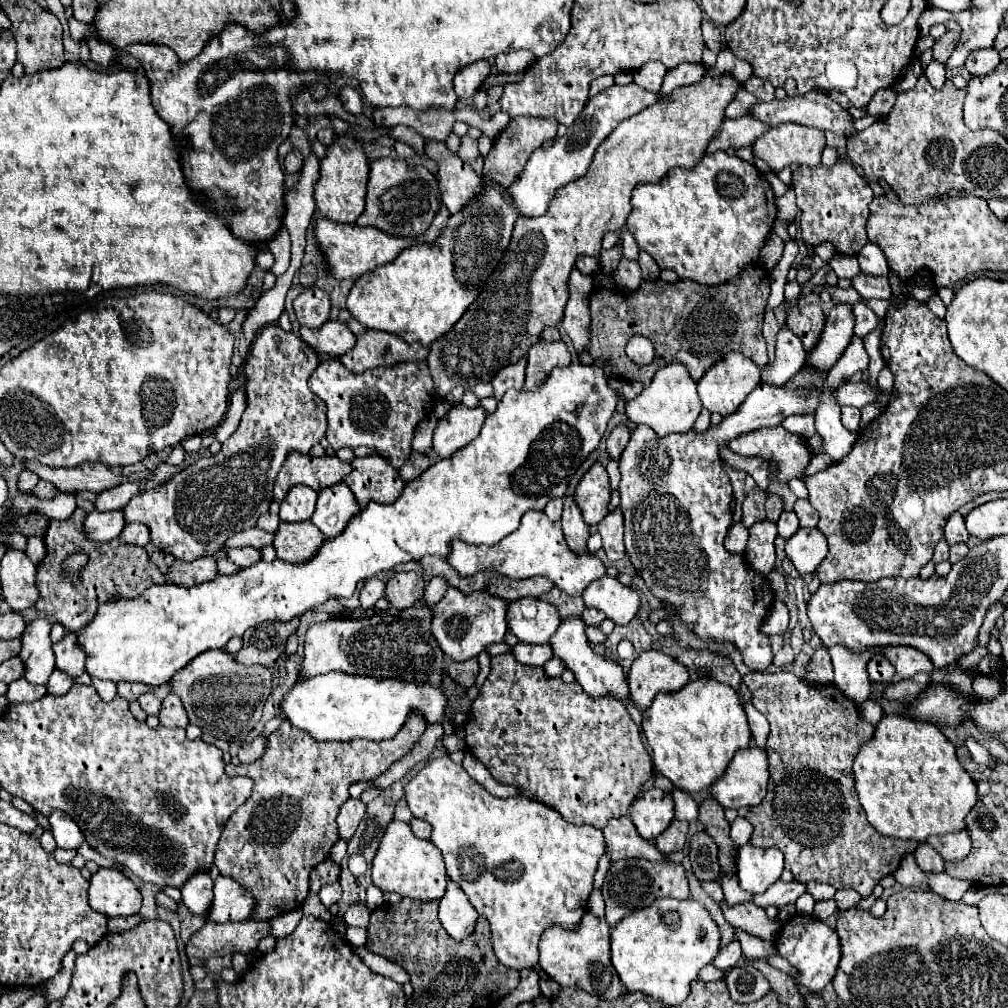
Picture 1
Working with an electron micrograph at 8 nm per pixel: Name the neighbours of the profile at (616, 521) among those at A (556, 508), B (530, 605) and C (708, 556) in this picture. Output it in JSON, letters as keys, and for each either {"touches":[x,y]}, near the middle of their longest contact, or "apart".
{"A":"apart","B":"apart","C":{"touches":[623,529]}}

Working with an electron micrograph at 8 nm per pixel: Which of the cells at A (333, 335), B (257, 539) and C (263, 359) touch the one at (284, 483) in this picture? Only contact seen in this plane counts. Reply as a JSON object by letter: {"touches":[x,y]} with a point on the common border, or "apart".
{"A":"apart","B":"apart","C":{"touches":[282,466]}}

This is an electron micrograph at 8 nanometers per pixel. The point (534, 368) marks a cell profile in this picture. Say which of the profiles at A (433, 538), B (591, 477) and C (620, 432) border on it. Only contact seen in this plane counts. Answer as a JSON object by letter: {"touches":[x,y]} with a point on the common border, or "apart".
{"A":{"touches":[546,378]},"B":"apart","C":"apart"}

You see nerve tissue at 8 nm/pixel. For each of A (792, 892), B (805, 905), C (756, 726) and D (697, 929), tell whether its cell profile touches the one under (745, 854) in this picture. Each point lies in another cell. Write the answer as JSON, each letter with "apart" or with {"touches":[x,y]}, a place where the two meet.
{"A":{"touches":[766,888]},"B":"apart","C":"apart","D":"apart"}

